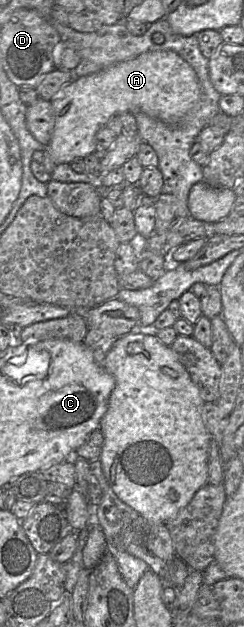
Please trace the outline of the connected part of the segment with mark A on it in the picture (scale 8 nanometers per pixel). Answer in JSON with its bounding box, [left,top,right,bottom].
[43,51,200,174]

